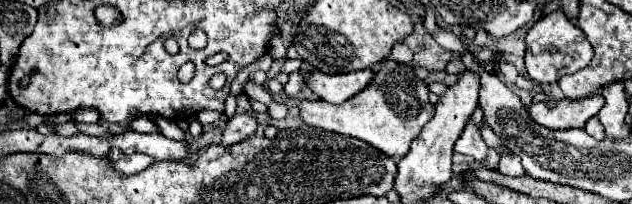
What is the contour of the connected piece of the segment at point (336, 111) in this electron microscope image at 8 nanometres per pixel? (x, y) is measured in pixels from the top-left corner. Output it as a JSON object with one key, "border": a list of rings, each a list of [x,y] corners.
{"border":[[[385,60],[379,66],[381,70],[375,74],[373,82],[365,90],[361,90],[361,94],[349,98],[349,102],[335,106],[325,100],[303,100],[299,110],[301,118],[309,126],[359,138],[383,152],[385,156],[401,160],[409,152],[409,146],[413,138],[417,138],[417,134],[421,132],[423,124],[433,118],[433,104],[429,102],[427,84],[415,78],[411,66],[399,64],[394,60]]]}

